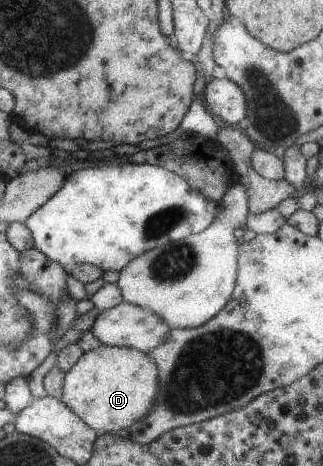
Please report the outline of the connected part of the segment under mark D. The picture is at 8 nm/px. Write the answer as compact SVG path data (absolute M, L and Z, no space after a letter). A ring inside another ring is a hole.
M100 345L97 349L83 351L77 362L65 372L58 400L98 434L113 434L142 420L150 412L158 386L157 367L145 353L126 347Z

